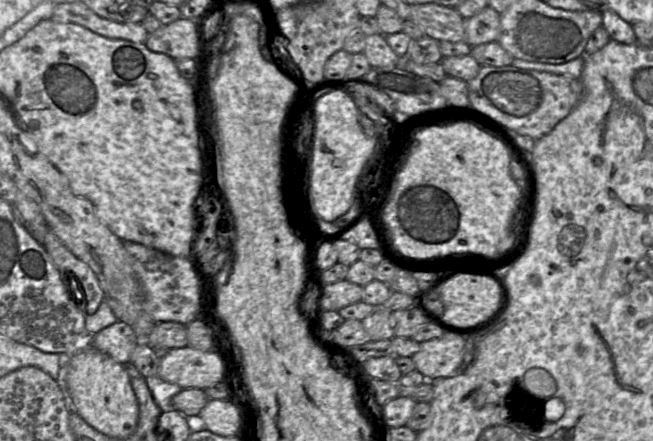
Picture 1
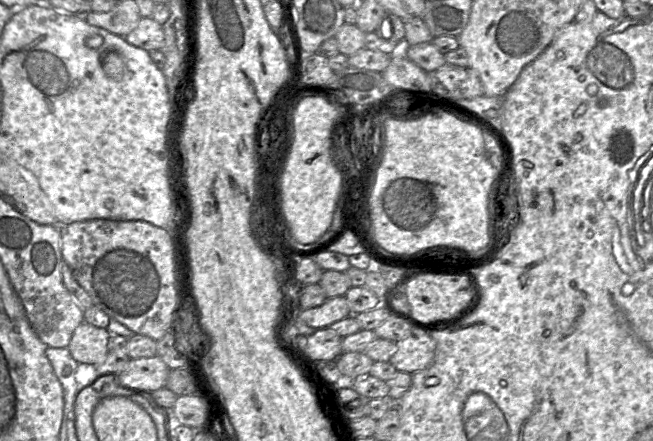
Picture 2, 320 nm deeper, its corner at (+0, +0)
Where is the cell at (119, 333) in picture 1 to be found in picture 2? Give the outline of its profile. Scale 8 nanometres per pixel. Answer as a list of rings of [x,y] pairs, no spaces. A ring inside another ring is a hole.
[[[83,321],[74,330],[67,347],[78,363],[98,364],[106,356],[110,337],[107,328]]]

